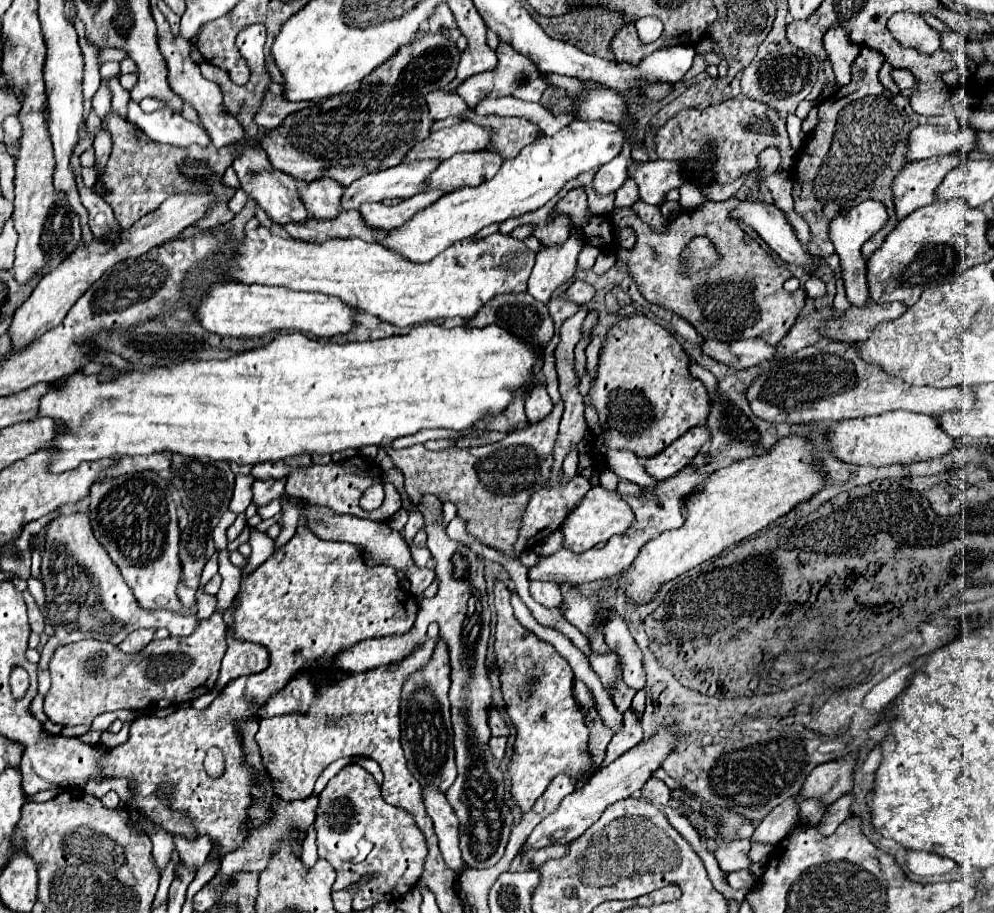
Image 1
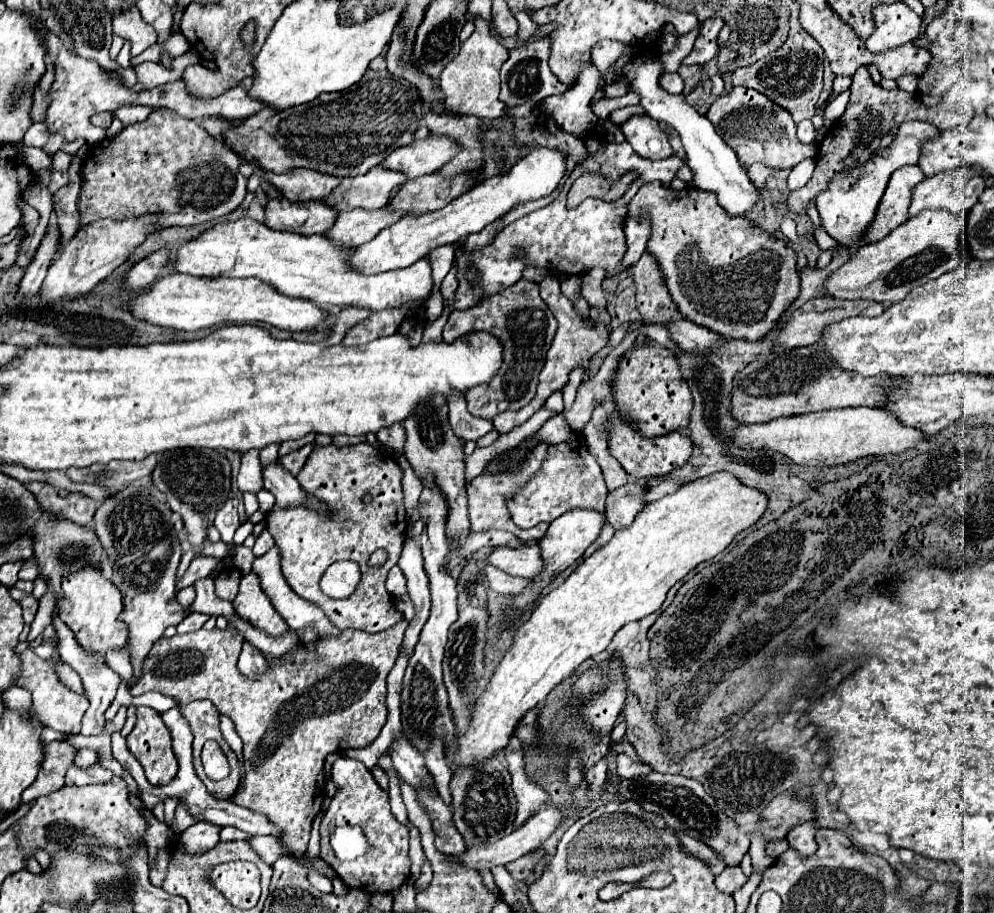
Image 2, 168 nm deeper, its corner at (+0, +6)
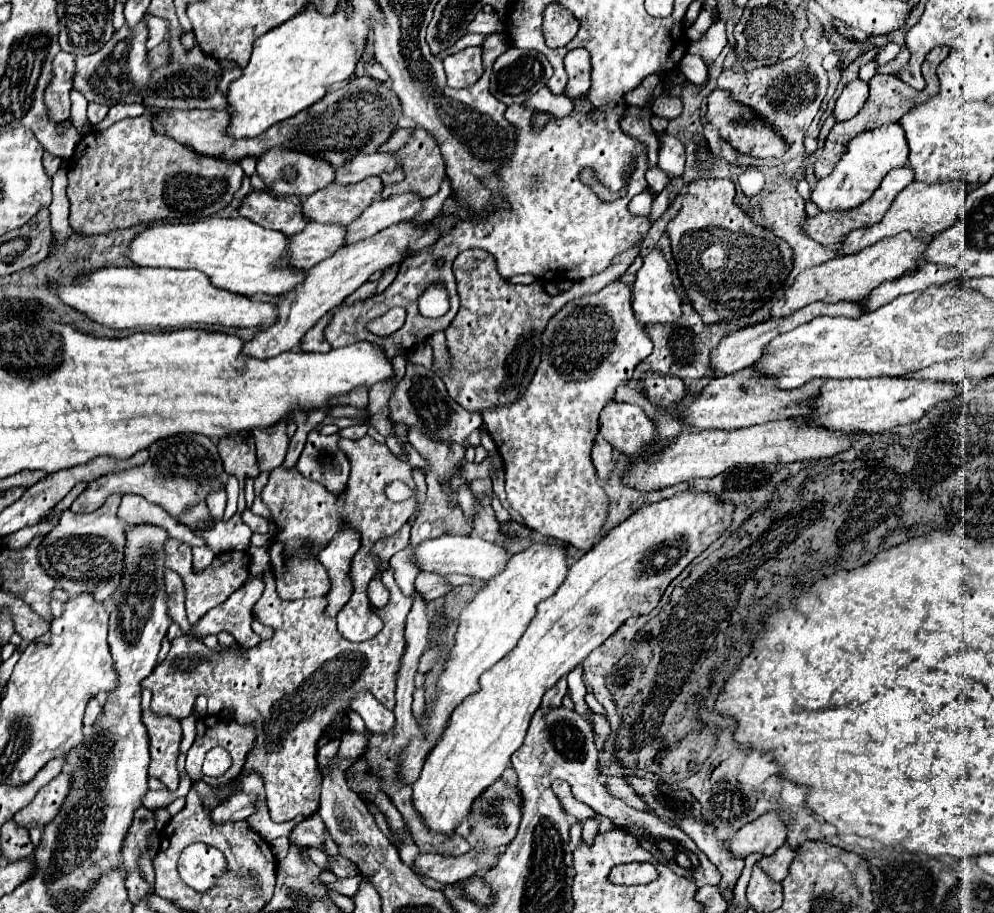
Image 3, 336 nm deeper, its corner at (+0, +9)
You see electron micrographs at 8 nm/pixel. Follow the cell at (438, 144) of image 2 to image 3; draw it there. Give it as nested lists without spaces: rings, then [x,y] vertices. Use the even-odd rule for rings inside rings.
[[[359,154],[359,158],[353,158],[351,162],[347,162],[347,166],[341,166],[337,170],[335,184],[357,184],[369,176],[379,176],[381,170],[393,170],[395,166],[397,158],[393,154]]]

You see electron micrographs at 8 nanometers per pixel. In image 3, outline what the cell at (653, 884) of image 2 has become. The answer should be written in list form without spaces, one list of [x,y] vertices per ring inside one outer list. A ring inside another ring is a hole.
[[[631,862],[619,864],[611,870],[611,882],[615,884],[649,884],[657,878],[657,870],[653,864],[647,862]]]

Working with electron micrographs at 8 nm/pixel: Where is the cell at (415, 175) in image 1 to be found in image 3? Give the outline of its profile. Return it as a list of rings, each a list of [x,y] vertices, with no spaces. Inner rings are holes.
[[[379,176],[365,178],[363,182],[351,186],[331,184],[311,196],[303,204],[303,216],[319,224],[339,224],[347,226],[355,220],[381,192],[383,182]]]

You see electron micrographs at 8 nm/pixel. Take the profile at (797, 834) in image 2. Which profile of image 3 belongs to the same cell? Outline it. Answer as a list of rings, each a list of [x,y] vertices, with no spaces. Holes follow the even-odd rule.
[[[783,844],[773,856],[761,858],[757,864],[771,878],[771,882],[781,882],[787,876],[789,864],[793,862],[795,856],[797,856],[797,852],[793,852],[787,844]]]

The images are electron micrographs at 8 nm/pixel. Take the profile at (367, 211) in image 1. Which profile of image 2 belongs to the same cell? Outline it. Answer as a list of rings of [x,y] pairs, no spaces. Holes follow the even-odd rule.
[[[389,205],[379,209],[351,209],[339,213],[335,225],[327,231],[327,237],[333,241],[341,241],[343,245],[359,247],[371,241],[381,229],[395,223],[403,217],[403,211],[391,209]]]

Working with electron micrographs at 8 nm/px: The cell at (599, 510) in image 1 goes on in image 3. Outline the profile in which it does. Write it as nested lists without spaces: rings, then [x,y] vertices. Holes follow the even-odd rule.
[[[535,542],[525,552],[511,556],[507,562],[507,570],[487,580],[475,594],[475,598],[465,606],[459,616],[455,644],[449,648],[449,658],[437,680],[435,692],[425,702],[425,718],[417,722],[423,734],[399,754],[399,772],[403,780],[401,784],[413,784],[415,780],[419,780],[419,770],[423,770],[427,754],[431,754],[435,742],[439,742],[443,730],[449,726],[455,706],[459,706],[467,696],[479,690],[479,676],[515,648],[517,640],[523,636],[525,628],[535,616],[535,606],[555,594],[555,590],[561,586],[567,576],[565,556],[567,550],[561,546]]]

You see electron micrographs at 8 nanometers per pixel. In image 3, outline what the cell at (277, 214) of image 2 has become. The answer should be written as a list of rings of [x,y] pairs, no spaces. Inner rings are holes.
[[[253,190],[247,194],[239,206],[239,216],[251,222],[293,236],[305,228],[309,222],[302,212],[302,202],[298,196],[277,197],[267,190]]]

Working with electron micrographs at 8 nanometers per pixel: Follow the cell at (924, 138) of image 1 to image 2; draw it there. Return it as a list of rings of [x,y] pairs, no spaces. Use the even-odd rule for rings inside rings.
[[[921,121],[903,123],[899,127],[891,147],[879,149],[875,153],[875,157],[871,161],[867,161],[867,165],[857,167],[847,175],[837,175],[833,179],[833,183],[827,187],[827,191],[823,191],[815,199],[815,207],[821,215],[821,223],[823,223],[825,231],[837,241],[841,251],[855,255],[865,245],[863,235],[867,233],[871,221],[875,219],[877,205],[885,193],[885,187],[887,187],[891,173],[903,165],[917,165],[917,161],[921,157],[921,147],[923,147],[921,143],[931,141],[931,137],[935,137],[935,133],[939,133],[939,129],[935,125],[927,125],[925,121],[923,123]]]

